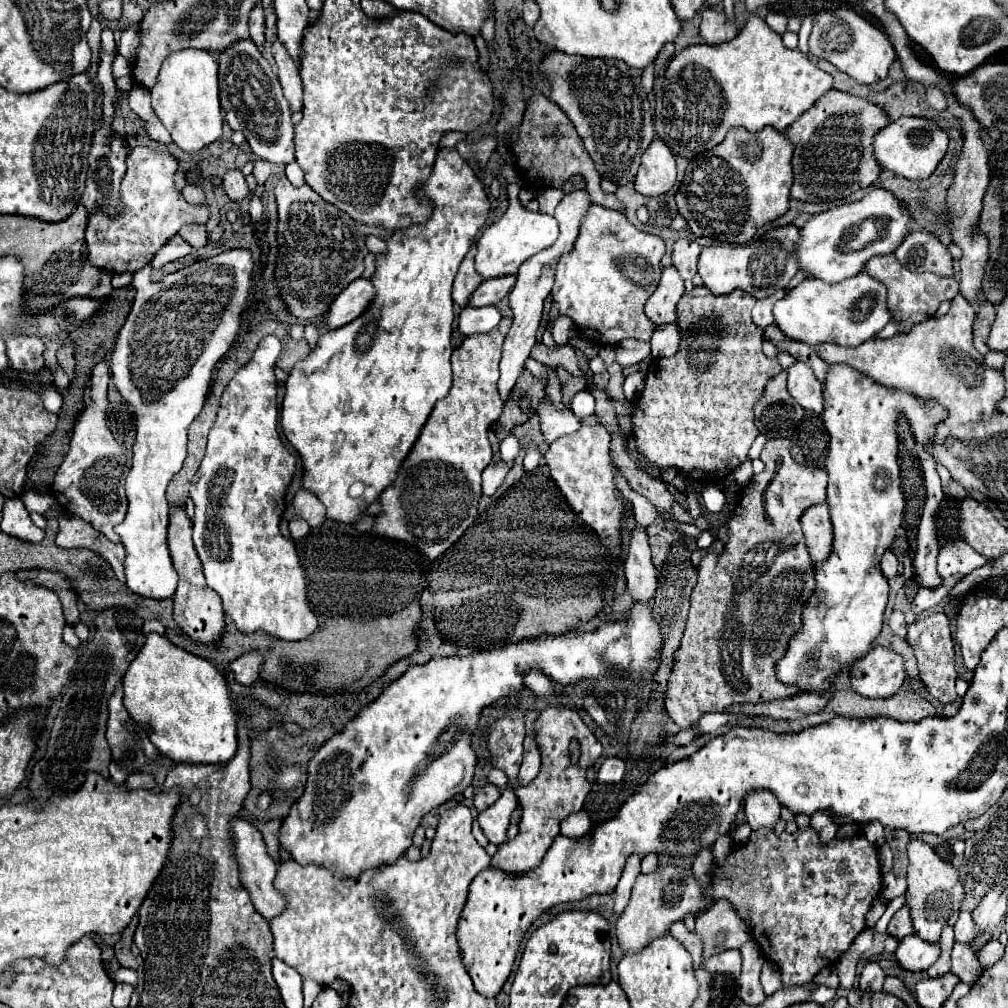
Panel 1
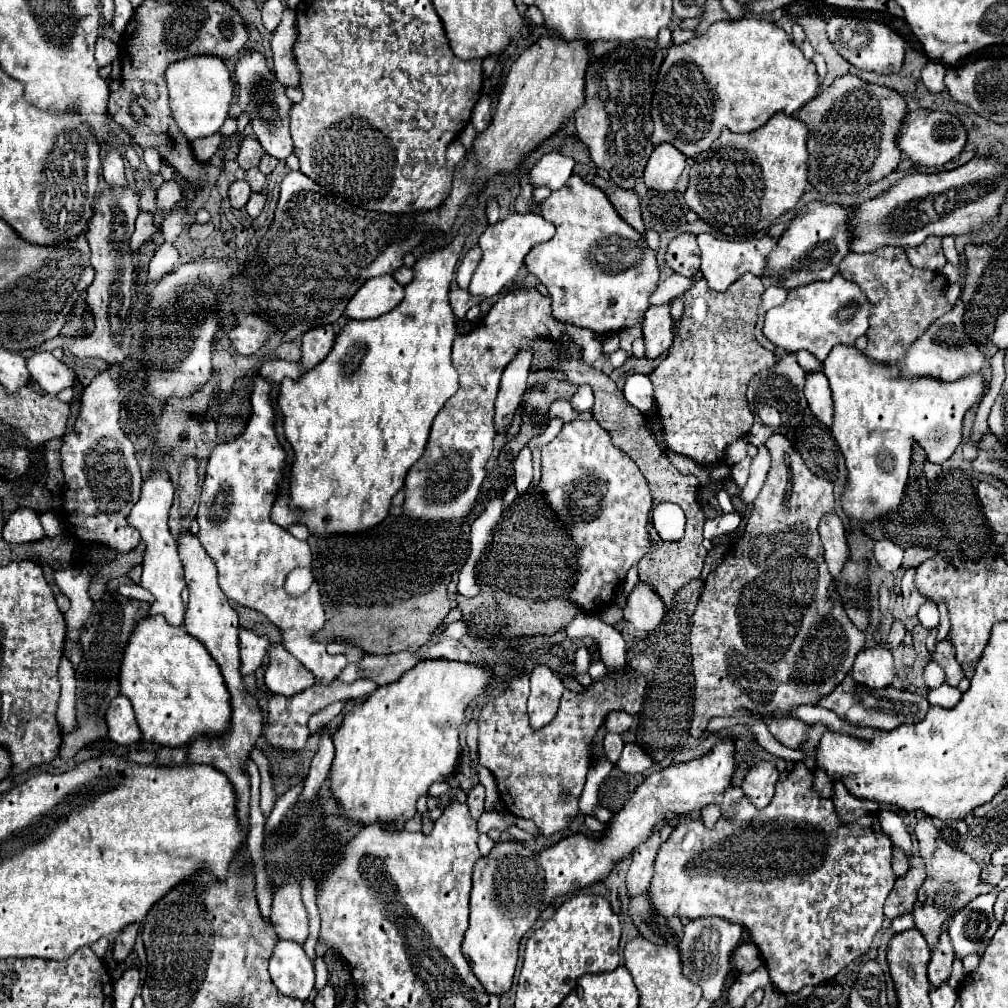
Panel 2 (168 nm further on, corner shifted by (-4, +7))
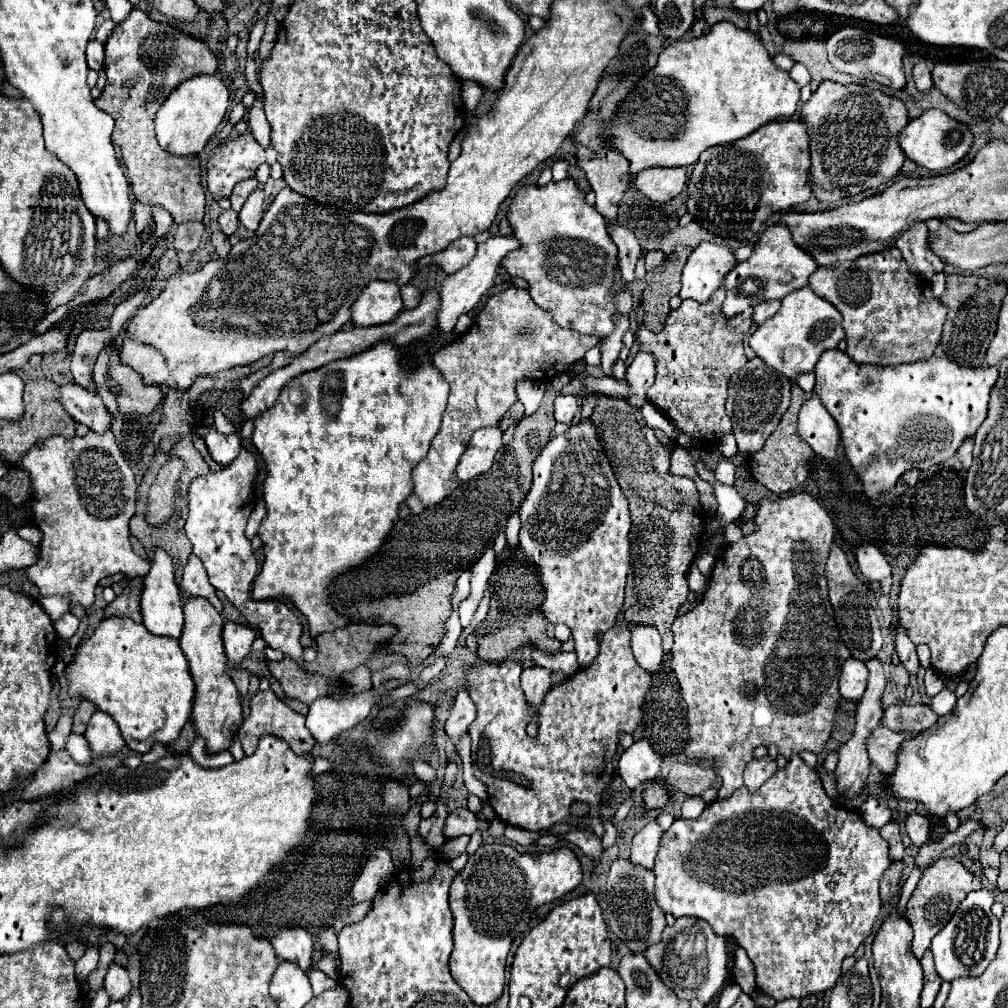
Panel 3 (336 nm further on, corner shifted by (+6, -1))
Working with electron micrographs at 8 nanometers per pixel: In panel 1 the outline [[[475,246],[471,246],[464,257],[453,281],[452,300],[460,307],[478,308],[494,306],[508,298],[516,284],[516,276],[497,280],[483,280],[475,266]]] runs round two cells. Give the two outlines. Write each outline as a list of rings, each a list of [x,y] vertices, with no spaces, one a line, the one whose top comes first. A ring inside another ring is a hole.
[[[473,245],[464,257],[453,281],[452,300],[462,308],[467,305],[467,298],[474,293],[480,282],[483,281],[482,277],[478,275],[478,270],[476,270],[475,252]]]
[[[516,276],[501,277],[497,280],[483,280],[474,293],[467,298],[466,308],[494,306],[508,298],[516,284]]]

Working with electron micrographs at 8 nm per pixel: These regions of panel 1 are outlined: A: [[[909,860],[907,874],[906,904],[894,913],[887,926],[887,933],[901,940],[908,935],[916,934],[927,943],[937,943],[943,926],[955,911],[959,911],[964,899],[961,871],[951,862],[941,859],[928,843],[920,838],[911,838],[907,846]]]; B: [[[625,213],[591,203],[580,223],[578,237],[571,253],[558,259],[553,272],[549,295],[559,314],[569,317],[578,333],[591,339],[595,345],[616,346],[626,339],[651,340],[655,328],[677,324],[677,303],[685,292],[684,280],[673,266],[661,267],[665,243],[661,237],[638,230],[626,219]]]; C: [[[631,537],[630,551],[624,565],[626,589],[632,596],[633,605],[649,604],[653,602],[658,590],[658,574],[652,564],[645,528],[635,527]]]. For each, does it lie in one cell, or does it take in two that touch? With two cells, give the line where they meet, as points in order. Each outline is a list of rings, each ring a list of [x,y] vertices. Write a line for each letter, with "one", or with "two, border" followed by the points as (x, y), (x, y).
A: two, border (906, 903), (910, 909), (911, 924), (915, 933)
B: two, border (663, 268), (655, 288), (645, 301), (643, 307), (643, 313), (655, 327)
C: one

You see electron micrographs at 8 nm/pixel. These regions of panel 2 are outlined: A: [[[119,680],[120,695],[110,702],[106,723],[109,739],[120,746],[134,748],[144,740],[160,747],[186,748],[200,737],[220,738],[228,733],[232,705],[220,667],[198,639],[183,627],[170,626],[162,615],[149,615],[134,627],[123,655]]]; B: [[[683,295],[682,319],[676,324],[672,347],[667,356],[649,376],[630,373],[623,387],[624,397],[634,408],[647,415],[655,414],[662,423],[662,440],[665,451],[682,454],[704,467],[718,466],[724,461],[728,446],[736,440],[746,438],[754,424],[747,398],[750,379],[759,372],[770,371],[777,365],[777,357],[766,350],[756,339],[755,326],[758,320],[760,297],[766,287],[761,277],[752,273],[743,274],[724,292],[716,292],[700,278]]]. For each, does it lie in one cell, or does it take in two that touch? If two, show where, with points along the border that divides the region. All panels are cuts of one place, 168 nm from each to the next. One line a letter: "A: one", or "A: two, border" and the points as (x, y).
A: two, border (120, 693), (131, 704), (135, 721), (143, 739)
B: two, border (649, 376), (652, 395), (655, 413)

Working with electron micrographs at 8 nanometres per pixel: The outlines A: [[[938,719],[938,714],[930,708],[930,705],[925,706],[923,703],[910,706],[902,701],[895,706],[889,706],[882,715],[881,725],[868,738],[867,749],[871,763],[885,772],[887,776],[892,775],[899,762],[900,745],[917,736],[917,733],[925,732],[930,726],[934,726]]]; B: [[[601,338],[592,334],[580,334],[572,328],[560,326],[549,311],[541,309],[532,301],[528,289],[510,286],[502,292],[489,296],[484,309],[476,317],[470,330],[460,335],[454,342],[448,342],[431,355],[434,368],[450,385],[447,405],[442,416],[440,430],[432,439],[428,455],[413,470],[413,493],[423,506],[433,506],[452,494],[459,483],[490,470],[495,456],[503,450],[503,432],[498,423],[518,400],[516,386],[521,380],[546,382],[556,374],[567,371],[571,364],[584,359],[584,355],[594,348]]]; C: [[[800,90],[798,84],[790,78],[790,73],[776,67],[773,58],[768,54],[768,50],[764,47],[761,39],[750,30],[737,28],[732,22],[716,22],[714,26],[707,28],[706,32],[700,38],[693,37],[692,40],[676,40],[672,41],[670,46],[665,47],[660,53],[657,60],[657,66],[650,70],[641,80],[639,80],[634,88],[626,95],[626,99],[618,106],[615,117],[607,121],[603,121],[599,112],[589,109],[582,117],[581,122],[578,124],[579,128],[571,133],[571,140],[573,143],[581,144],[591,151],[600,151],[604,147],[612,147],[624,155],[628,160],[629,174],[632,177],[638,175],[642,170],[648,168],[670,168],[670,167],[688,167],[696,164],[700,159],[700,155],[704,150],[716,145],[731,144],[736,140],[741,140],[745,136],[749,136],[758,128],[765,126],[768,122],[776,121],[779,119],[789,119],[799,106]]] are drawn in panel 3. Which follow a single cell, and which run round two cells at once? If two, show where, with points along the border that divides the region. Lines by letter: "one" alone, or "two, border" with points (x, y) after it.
A: two, border (881, 725), (891, 729), (914, 731), (916, 733)
B: two, border (497, 425), (484, 426), (471, 435), (467, 447), (455, 465), (454, 472), (459, 482)
C: one

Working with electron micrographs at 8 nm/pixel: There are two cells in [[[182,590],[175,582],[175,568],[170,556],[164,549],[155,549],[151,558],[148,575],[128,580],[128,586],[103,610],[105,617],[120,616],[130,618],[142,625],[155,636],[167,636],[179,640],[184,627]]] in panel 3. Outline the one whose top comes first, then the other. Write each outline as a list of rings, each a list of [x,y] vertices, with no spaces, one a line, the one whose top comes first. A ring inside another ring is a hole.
[[[155,549],[151,558],[151,567],[148,575],[143,576],[143,589],[141,591],[142,625],[155,636],[167,636],[179,640],[184,627],[182,590],[175,582],[175,568],[170,556],[164,549]]]
[[[143,577],[128,580],[128,586],[122,590],[119,596],[103,610],[105,617],[120,616],[130,618],[137,624],[142,623],[141,616],[141,591],[143,589]]]

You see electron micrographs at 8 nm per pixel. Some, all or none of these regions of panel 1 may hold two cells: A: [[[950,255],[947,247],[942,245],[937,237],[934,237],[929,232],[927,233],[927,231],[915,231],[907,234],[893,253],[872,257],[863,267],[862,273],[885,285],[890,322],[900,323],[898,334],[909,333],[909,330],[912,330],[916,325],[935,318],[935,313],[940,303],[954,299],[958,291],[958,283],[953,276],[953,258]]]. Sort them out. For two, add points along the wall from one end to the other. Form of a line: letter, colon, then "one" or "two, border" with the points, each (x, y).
A: two, border (893, 252), (895, 258), (905, 268), (913, 272), (929, 271), (940, 276), (952, 276)

